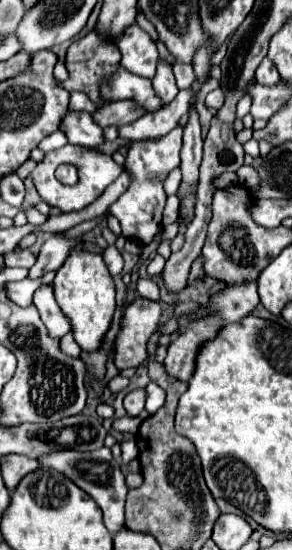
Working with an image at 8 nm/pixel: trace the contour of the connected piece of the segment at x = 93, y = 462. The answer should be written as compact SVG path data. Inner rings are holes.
M108 447L96 449L92 453L84 451L56 451L48 455L40 455L40 465L50 467L72 479L80 489L84 489L102 509L104 513L104 525L110 533L118 533L124 527L124 501L126 501L126 483L124 483L124 473L120 469L120 463L112 457Z

